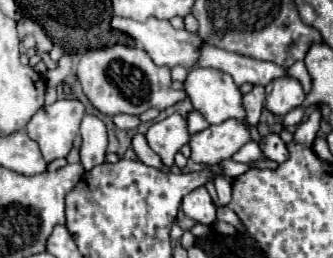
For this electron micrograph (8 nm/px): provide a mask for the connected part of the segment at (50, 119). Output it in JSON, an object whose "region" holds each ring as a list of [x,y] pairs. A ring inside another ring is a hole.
{"region":[[[62,98],[42,106],[26,126],[28,136],[38,142],[46,162],[68,156],[80,130],[84,104],[76,98]]]}

